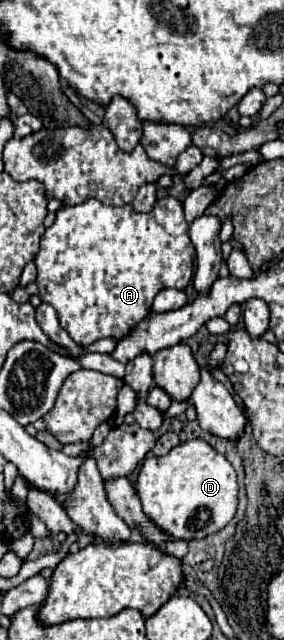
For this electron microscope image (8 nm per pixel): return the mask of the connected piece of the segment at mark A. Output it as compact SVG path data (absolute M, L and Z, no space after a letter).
M172 195L168 197L162 197L156 201L154 209L148 211L148 213L138 213L134 211L132 205L122 205L122 207L114 207L114 205L104 205L100 203L98 199L88 199L86 203L82 205L76 205L76 207L64 207L56 213L56 221L52 227L46 229L44 237L42 237L42 243L40 243L40 251L38 251L38 257L34 259L36 261L36 269L38 269L38 275L36 275L36 285L40 289L40 299L50 303L58 317L60 317L60 325L68 331L68 335L82 347L88 347L92 345L94 341L98 339L104 339L104 337L126 337L130 331L136 329L136 325L152 311L152 301L154 297L160 293L160 287L174 287L174 289L184 289L190 279L193 278L194 273L194 247L190 245L190 237L188 237L188 221L184 219L184 211L182 211L182 203L178 199L174 199Z

